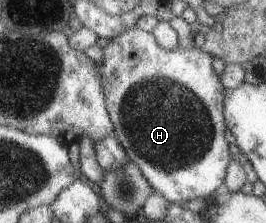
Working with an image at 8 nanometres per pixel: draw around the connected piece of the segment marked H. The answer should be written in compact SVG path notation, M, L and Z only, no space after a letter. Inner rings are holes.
M134 26L110 40L106 47L103 48L102 60L100 63L97 63L98 71L100 71L102 79L104 79L106 103L108 103L110 119L113 119L114 122L115 136L118 138L120 145L122 145L122 149L128 153L131 161L138 164L138 167L140 167L142 173L144 173L146 179L152 185L154 192L162 195L171 204L186 203L186 201L192 201L192 199L212 199L221 187L225 185L228 167L234 158L230 154L230 145L226 141L225 135L228 128L225 122L225 87L222 85L220 76L216 75L216 71L212 67L212 56L212 54L194 47L186 49L178 46L176 49L172 49L172 51L166 51L157 42L152 32Z

